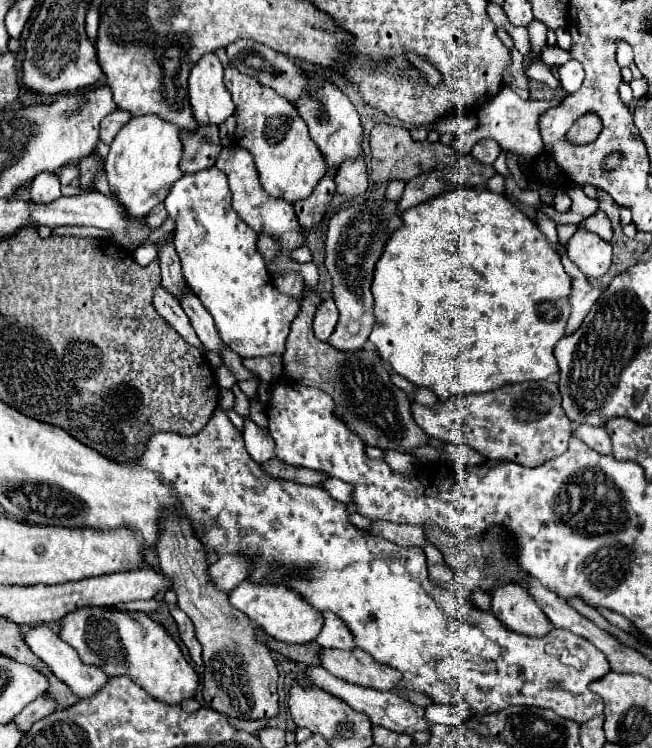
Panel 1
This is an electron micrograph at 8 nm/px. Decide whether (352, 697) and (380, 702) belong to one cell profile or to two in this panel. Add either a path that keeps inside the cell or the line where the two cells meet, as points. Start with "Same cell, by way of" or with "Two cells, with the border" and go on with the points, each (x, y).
Same cell, by way of (366, 699)

